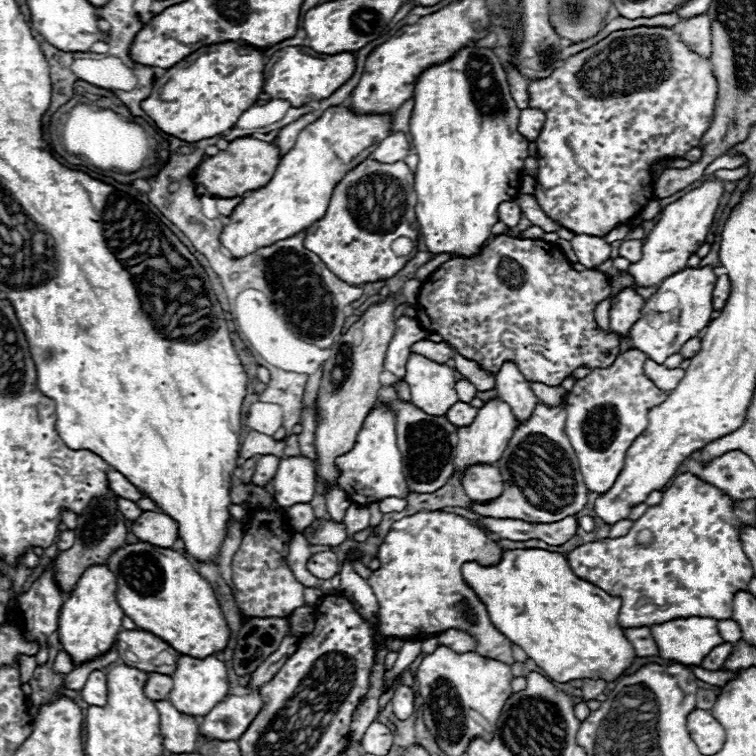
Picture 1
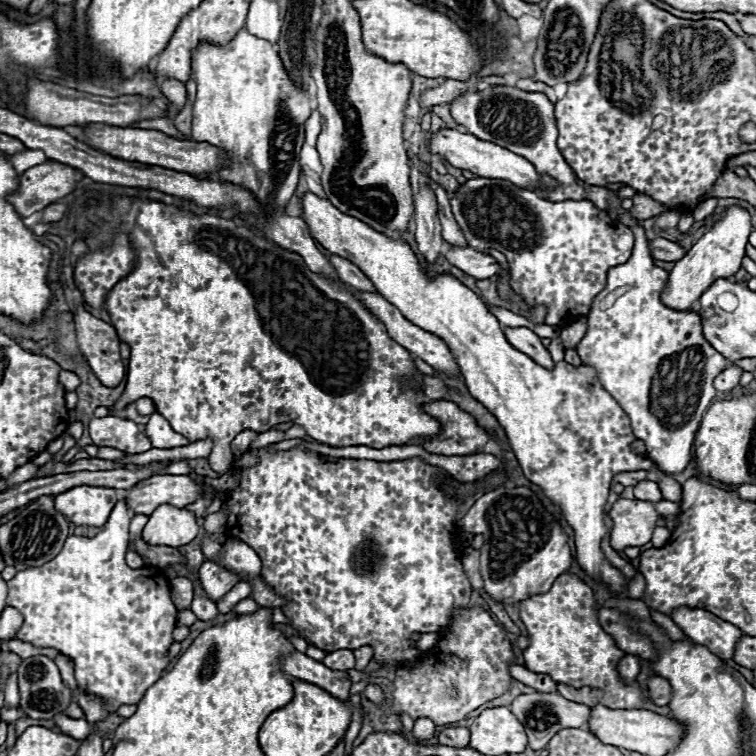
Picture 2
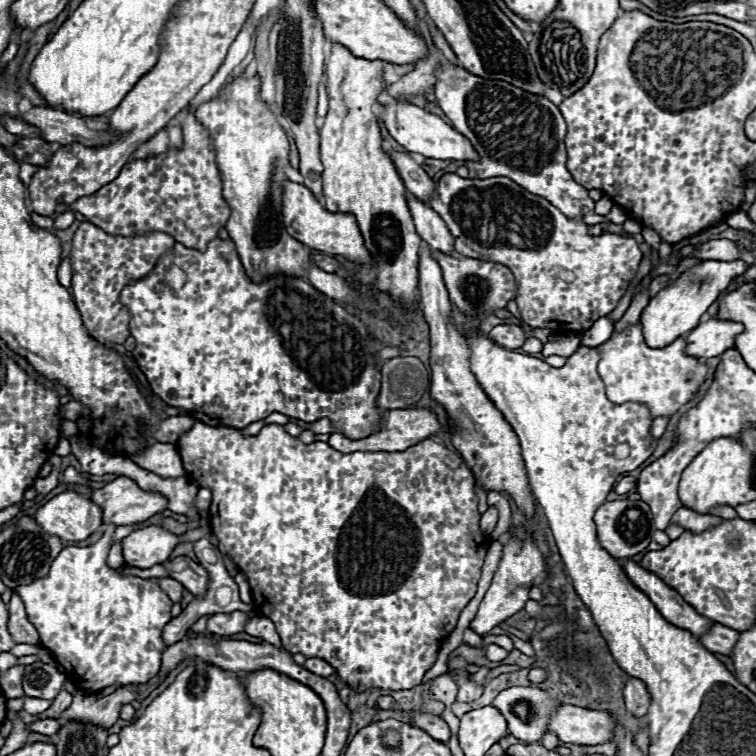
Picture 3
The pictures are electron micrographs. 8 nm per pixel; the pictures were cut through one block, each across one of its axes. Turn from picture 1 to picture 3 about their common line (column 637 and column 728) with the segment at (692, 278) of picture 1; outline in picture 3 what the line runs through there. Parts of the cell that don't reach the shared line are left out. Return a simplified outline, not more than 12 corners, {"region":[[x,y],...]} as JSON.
{"region":[[710,318],[686,336],[686,354],[712,358],[734,348],[742,324]]}

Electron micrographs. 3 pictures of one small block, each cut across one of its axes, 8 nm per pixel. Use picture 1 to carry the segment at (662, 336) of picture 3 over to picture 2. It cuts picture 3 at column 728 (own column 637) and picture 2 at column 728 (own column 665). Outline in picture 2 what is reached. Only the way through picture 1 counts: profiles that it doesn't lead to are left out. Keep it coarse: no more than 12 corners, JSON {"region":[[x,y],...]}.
{"region":[[730,206],[676,262],[660,296],[688,312],[742,264],[750,214]]}

